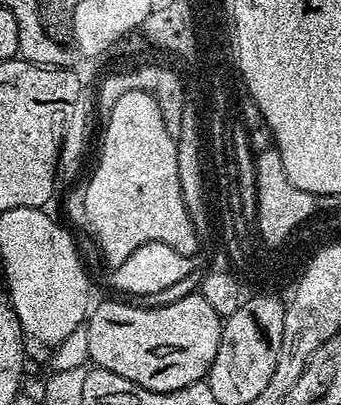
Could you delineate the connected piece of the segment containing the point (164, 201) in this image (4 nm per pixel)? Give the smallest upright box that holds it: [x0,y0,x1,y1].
[88,90,200,269]

